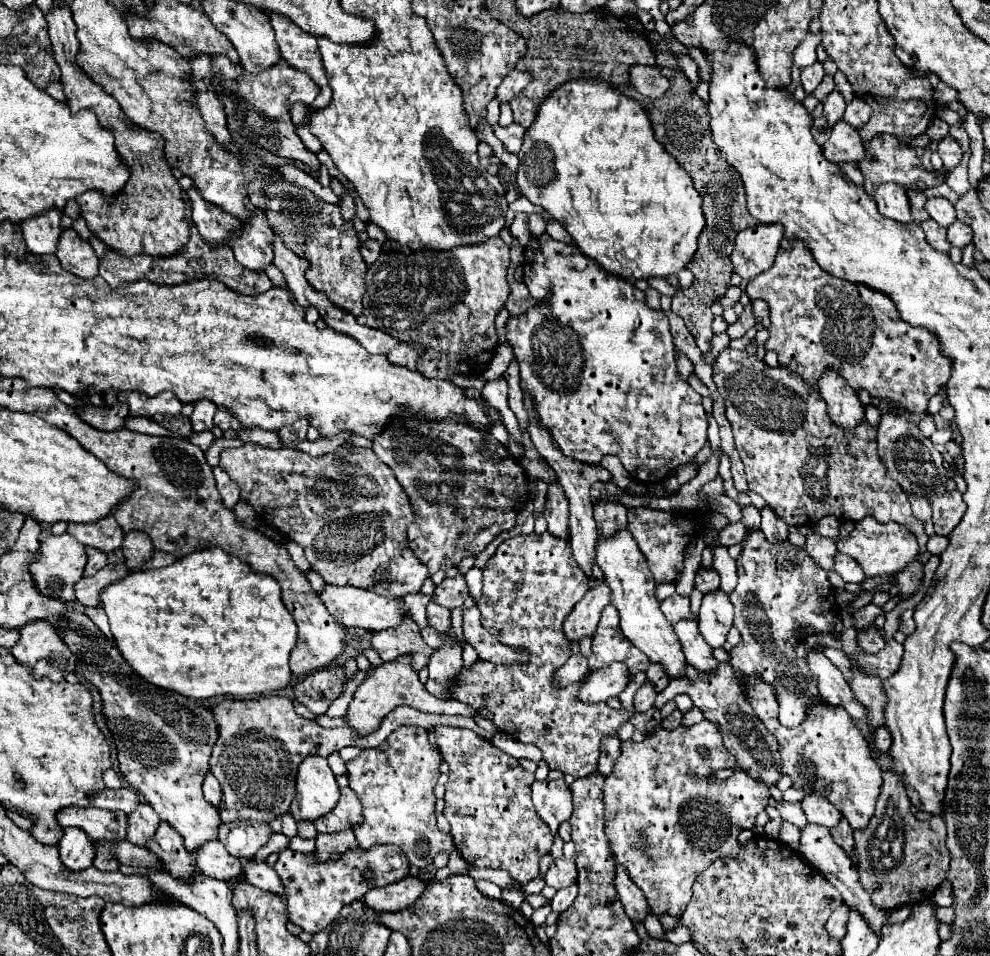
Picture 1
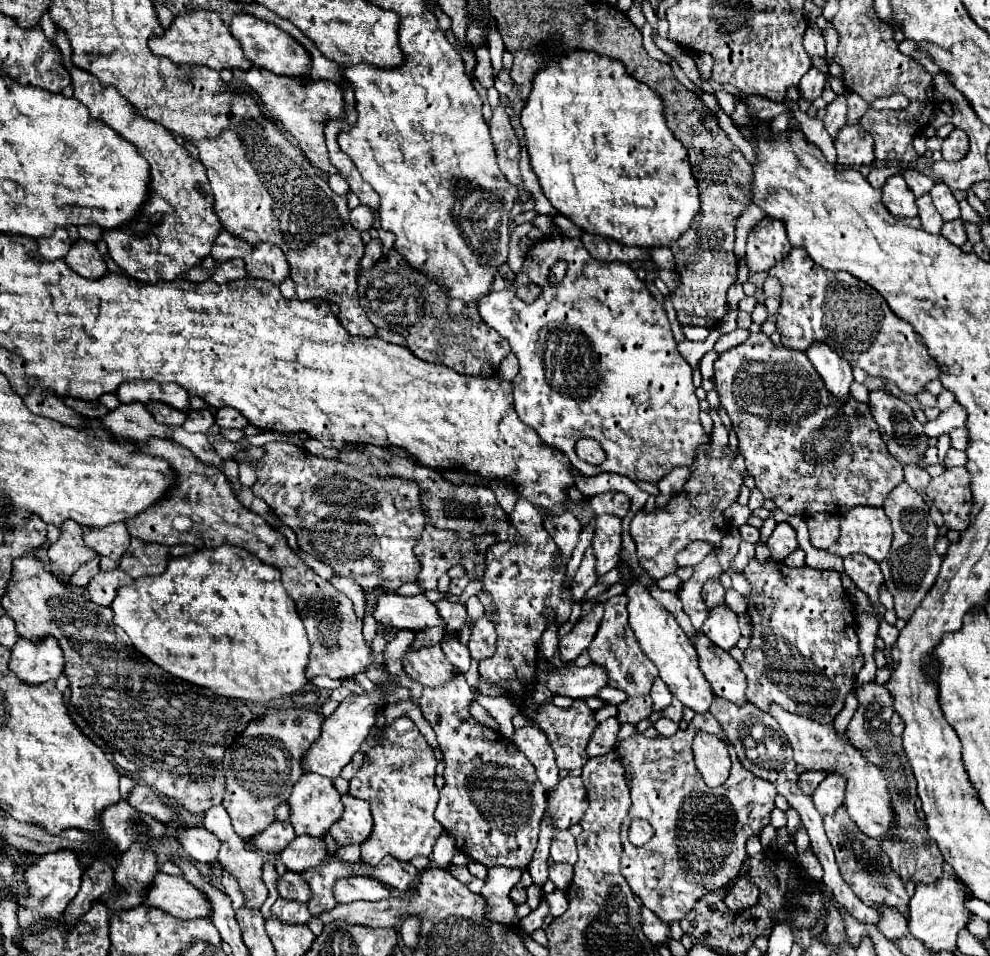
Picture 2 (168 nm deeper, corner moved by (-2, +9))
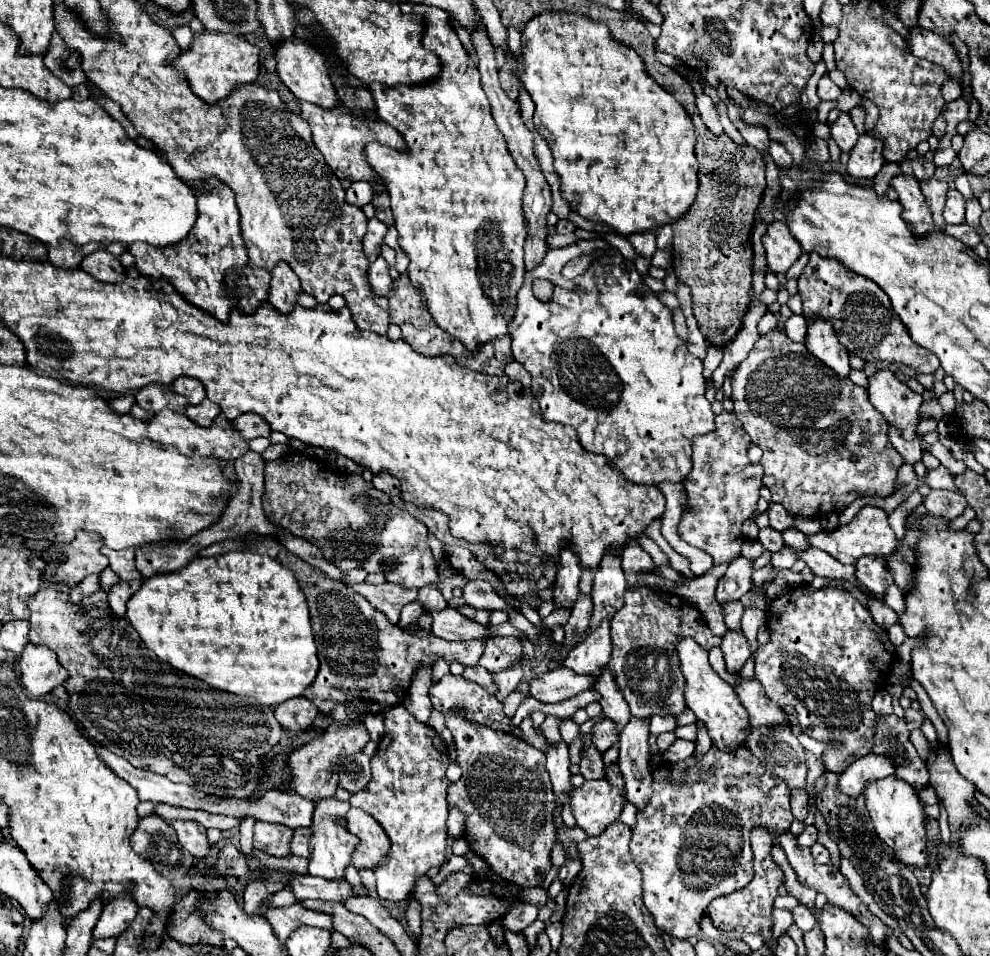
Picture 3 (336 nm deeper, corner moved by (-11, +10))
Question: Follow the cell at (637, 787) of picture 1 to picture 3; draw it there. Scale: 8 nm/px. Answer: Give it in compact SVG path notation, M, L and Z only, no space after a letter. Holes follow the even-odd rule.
M714 744L712 748L702 756L702 760L696 760L694 756L686 758L684 762L680 764L672 764L672 762L662 762L654 774L652 774L652 796L648 798L646 806L642 810L638 810L636 814L636 826L632 828L632 840L630 840L630 852L632 852L632 858L638 866L638 870L642 872L642 888L644 888L644 904L648 906L648 910L654 914L654 922L660 930L676 936L676 938L690 938L690 936L696 936L700 932L700 916L706 912L708 908L708 902L712 902L712 898L720 898L720 896L726 896L726 894L732 894L740 888L744 888L752 878L754 878L754 872L752 872L752 846L750 846L750 834L756 826L760 828L766 828L768 834L772 836L772 840L776 840L782 832L786 832L792 824L794 816L790 812L790 790L788 786L784 786L784 782L780 782L780 778L776 778L776 774L768 774L768 770L764 770L764 766L760 766L760 762L750 754L748 748L738 748L736 752L722 752L718 750ZM674 772L680 772L682 778L678 780L674 776ZM666 774L666 778L664 778Z

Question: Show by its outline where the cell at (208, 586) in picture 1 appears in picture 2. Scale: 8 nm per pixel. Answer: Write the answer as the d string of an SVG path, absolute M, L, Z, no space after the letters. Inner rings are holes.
M225 545L225 547L201 549L201 551L185 555L185 557L169 559L169 565L167 565L165 573L161 573L157 577L139 577L133 585L121 587L117 591L117 597L111 605L111 609L115 613L113 621L131 637L131 641L133 641L133 645L139 653L143 653L155 665L163 667L167 673L171 673L171 675L175 675L183 681L195 683L199 687L207 687L217 695L235 697L235 699L243 699L243 701L251 701L251 703L267 703L267 701L273 701L273 699L281 699L285 695L299 693L309 685L309 681L305 679L305 667L309 663L309 641L307 641L307 633L305 633L305 627L301 623L301 617L295 609L295 603L287 595L287 591L281 583L281 573L279 573L279 569L259 561L255 555L251 555L249 551L245 551L241 547Z

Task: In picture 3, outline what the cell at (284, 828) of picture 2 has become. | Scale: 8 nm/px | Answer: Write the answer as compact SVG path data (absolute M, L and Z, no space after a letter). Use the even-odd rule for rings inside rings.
M296 828L294 834L292 834L292 840L290 840L290 852L308 858L310 856L308 838L310 838L310 832L306 828Z

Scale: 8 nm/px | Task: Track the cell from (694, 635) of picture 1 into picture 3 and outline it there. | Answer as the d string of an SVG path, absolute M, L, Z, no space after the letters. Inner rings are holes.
M732 674L738 684L734 686L734 692L738 694L742 706L746 708L748 716L750 716L750 724L752 726L774 726L774 724L786 724L786 716L784 712L768 700L768 696L764 694L764 688L760 686L760 682L756 678L746 680L742 678L742 674Z

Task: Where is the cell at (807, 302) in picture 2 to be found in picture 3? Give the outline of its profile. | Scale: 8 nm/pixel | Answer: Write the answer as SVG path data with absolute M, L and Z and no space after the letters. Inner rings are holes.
M810 254L804 274L798 278L798 294L804 304L802 316L806 322L828 320L834 326L838 340L850 354L856 354L866 362L880 360L890 364L904 364L916 374L934 374L938 370L938 358L912 342L906 326L892 310L884 290L874 286L872 280L852 274L848 268L840 266L840 262Z

